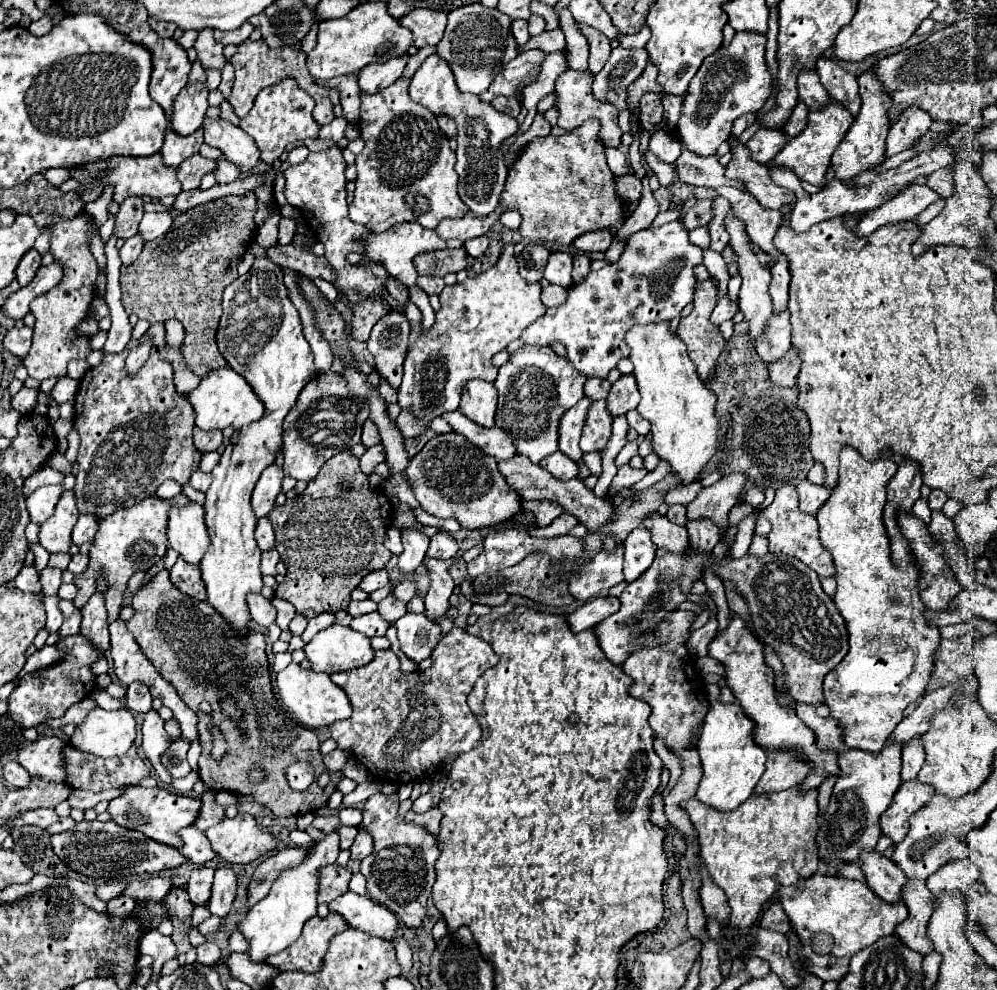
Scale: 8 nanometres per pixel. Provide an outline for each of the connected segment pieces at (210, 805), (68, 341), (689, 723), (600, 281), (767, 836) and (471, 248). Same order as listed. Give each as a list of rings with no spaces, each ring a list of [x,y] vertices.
[[[206,791],[200,797],[202,805],[200,805],[200,813],[194,821],[194,827],[200,829],[200,831],[206,831],[208,827],[212,827],[212,825],[216,825],[218,821],[224,819],[224,809],[214,801],[214,797],[216,797],[214,791]]]
[[[80,213],[72,219],[52,221],[46,225],[52,243],[50,253],[54,255],[54,261],[58,261],[64,267],[64,275],[54,289],[36,297],[36,301],[30,303],[30,311],[34,313],[36,323],[32,347],[30,353],[24,357],[24,365],[32,379],[44,381],[48,377],[64,377],[66,367],[72,359],[86,359],[92,353],[90,337],[78,333],[78,325],[90,315],[90,301],[96,297],[94,285],[98,277],[98,267],[88,243],[88,233],[92,227],[98,225],[96,219],[88,213]]]
[[[694,611],[668,613],[658,623],[658,629],[652,631],[654,637],[658,637],[658,645],[632,651],[622,665],[622,669],[634,679],[630,695],[646,701],[652,707],[650,727],[676,757],[682,757],[690,749],[692,741],[696,739],[696,731],[702,727],[708,713],[704,681],[698,677],[694,659],[686,649],[690,627],[694,625],[696,617],[698,615]]]
[[[682,221],[638,231],[628,239],[626,249],[616,263],[590,271],[580,285],[570,285],[566,303],[546,309],[542,317],[522,331],[520,339],[524,345],[538,347],[562,343],[570,363],[580,373],[604,379],[608,371],[616,369],[616,363],[622,357],[630,355],[624,341],[630,325],[674,319],[688,303],[692,303],[696,285],[692,267],[698,263],[702,263],[702,249],[688,241],[688,231]]]
[[[794,785],[778,793],[752,793],[752,797],[734,811],[718,811],[700,803],[696,797],[682,803],[698,831],[700,857],[716,885],[724,889],[732,907],[730,925],[740,933],[748,933],[780,885],[810,877],[818,869],[818,789],[802,793],[800,787],[802,785]]]
[[[478,237],[478,239],[470,239],[464,243],[464,247],[472,259],[480,259],[484,255],[484,251],[488,249],[488,245],[490,245],[488,237]]]

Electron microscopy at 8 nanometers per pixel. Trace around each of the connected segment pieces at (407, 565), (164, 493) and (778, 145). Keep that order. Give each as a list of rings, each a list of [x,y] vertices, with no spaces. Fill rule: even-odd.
[[[404,531],[402,545],[404,545],[404,551],[398,557],[398,569],[404,577],[412,577],[428,551],[430,539],[420,531]]]
[[[164,481],[160,487],[158,487],[158,491],[156,491],[156,495],[160,497],[160,499],[172,499],[172,497],[176,497],[178,493],[180,493],[180,489],[182,489],[182,485],[178,483],[178,481]]]
[[[764,127],[764,129],[758,129],[756,135],[748,141],[748,147],[756,161],[768,163],[778,155],[778,151],[782,151],[786,141],[788,141],[788,135],[784,129]]]

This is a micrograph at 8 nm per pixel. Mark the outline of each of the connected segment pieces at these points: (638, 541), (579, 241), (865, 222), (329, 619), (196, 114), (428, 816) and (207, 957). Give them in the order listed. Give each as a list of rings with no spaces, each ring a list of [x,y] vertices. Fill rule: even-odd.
[[[644,525],[636,527],[624,539],[624,577],[626,581],[636,581],[654,561],[656,545]]]
[[[596,229],[596,231],[588,231],[582,233],[580,237],[574,239],[574,247],[580,251],[606,251],[612,243],[612,231],[610,229]]]
[[[908,185],[902,193],[898,193],[892,201],[880,205],[878,209],[866,211],[864,217],[860,219],[858,225],[858,235],[870,235],[874,229],[896,223],[896,221],[906,221],[918,217],[930,203],[938,201],[940,195],[932,191],[926,185]]]
[[[320,613],[320,615],[316,615],[316,617],[312,617],[310,621],[308,621],[308,627],[306,627],[306,631],[302,633],[302,639],[304,639],[304,643],[308,643],[318,631],[322,631],[322,629],[326,629],[326,627],[330,627],[332,623],[336,621],[336,617],[334,617],[334,613]]]
[[[196,59],[192,63],[190,79],[186,89],[182,89],[174,101],[174,115],[172,115],[172,129],[178,135],[194,133],[206,115],[208,109],[208,89],[206,89],[206,69]]]
[[[430,809],[428,813],[422,813],[422,815],[414,815],[414,813],[406,813],[406,817],[410,821],[414,821],[416,825],[422,825],[428,833],[436,835],[440,831],[440,819],[442,819],[442,813],[438,809]]]
[[[204,943],[204,945],[200,945],[200,947],[196,947],[198,949],[198,963],[202,963],[202,965],[216,965],[218,961],[220,961],[220,947],[216,945],[216,943]]]

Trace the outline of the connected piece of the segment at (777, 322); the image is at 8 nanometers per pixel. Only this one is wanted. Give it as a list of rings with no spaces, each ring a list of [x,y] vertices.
[[[788,311],[774,313],[774,317],[770,317],[770,333],[766,333],[766,341],[758,345],[756,353],[764,363],[774,363],[780,357],[784,357],[790,347],[792,347],[792,325]]]

